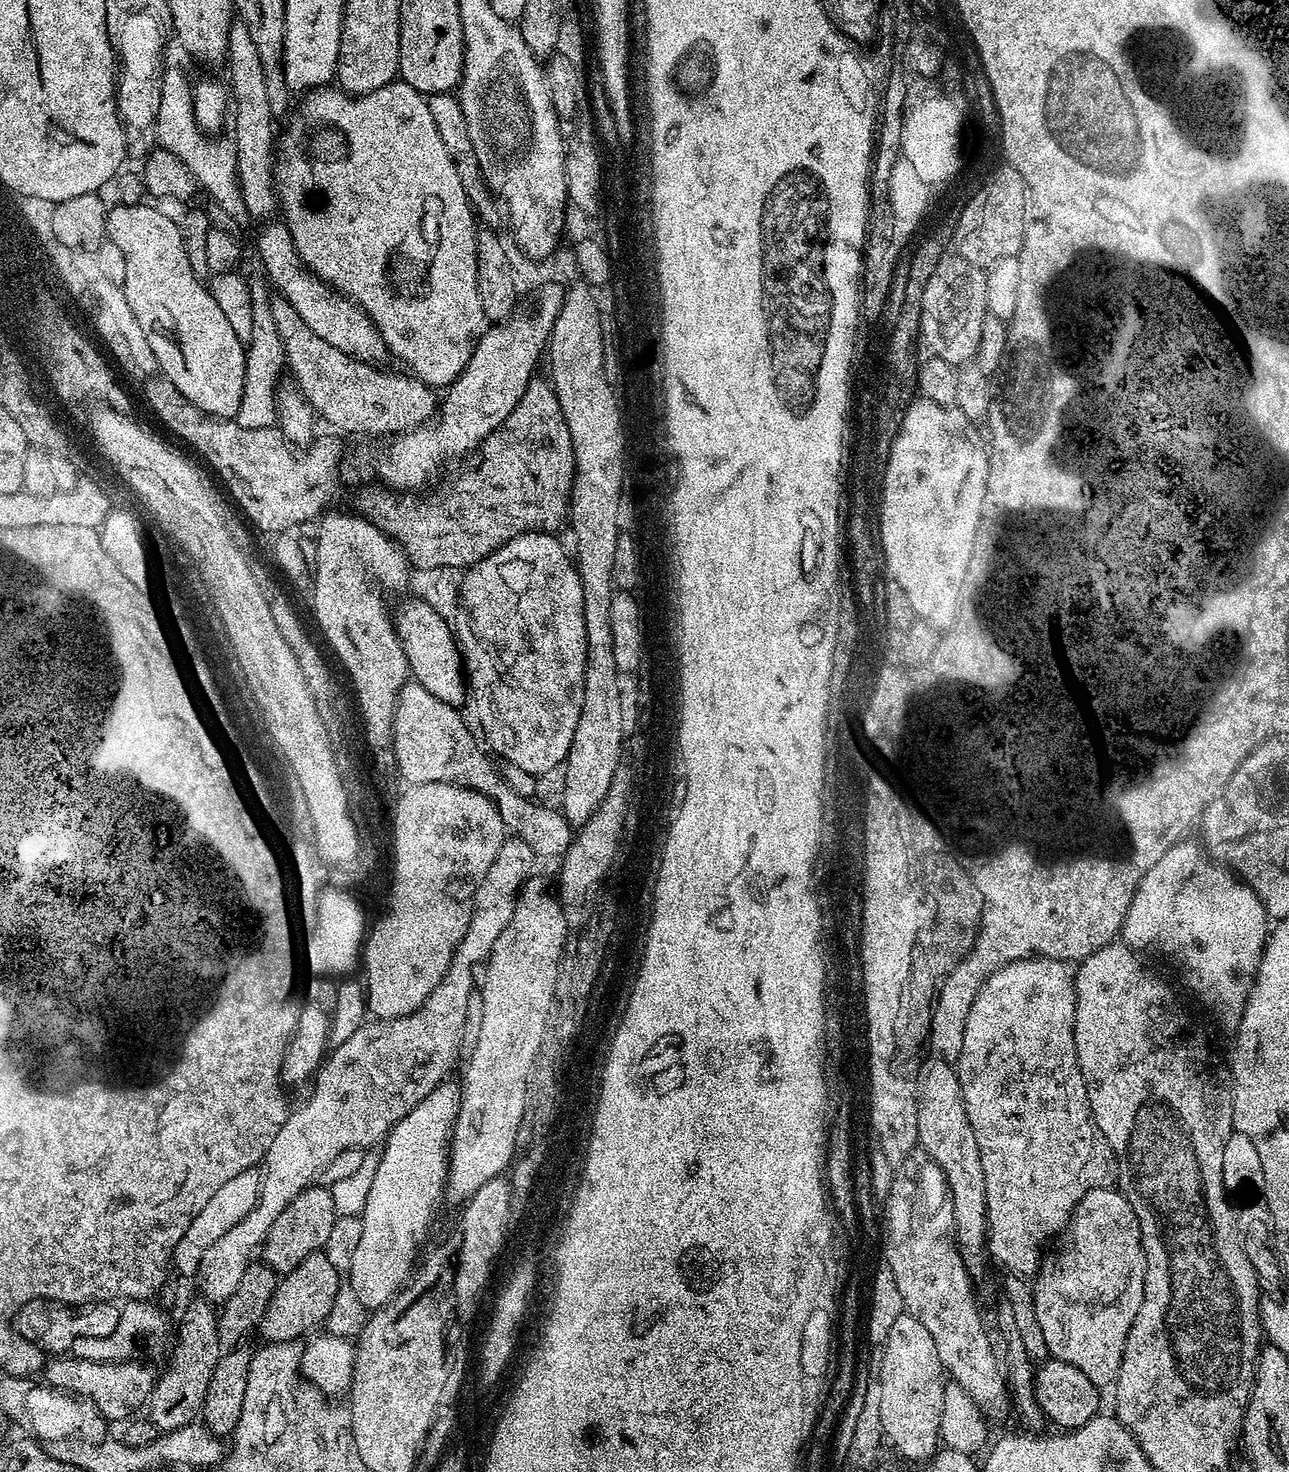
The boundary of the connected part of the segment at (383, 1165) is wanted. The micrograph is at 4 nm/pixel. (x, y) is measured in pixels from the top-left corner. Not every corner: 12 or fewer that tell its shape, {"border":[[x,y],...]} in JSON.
{"border":[[459,1083],[383,1141],[346,1273],[365,1310],[405,1287],[446,1196]]}

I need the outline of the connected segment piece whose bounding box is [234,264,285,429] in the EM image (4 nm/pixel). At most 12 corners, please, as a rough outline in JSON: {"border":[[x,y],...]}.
{"border":[[263,265],[244,277],[253,329],[234,422],[275,425],[284,350]]}

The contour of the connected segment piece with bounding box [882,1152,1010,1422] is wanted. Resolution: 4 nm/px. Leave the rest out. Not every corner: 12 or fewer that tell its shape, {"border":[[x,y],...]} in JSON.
{"border":[[938,1162],[893,1188],[888,1258],[943,1371],[993,1422],[1005,1373]]}

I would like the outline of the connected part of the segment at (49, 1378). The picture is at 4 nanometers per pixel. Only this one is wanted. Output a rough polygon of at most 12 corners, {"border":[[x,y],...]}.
{"border":[[51,1361],[43,1383],[92,1400],[109,1422],[147,1405],[157,1369]]}

